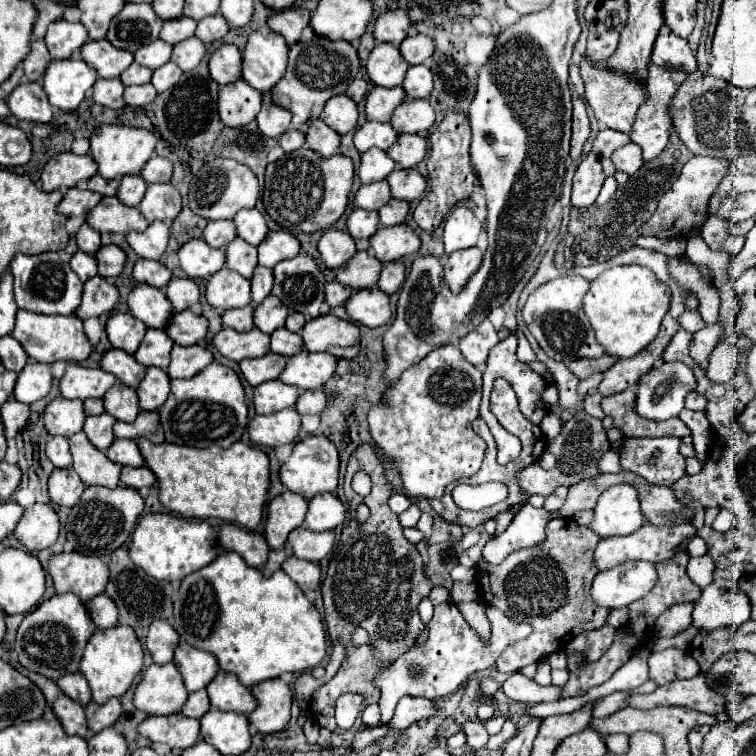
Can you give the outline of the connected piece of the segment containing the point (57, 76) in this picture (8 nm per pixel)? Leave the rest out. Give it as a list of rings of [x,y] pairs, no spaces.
[[[83,59],[51,61],[43,75],[43,91],[53,107],[73,111],[85,97],[85,91],[93,87],[97,73]]]

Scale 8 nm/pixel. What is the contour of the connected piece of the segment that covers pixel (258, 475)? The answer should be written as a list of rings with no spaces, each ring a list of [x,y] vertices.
[[[145,437],[137,439],[137,445],[159,481],[159,501],[171,513],[187,519],[219,517],[249,529],[259,525],[269,489],[269,457],[259,447],[237,441],[229,449],[219,449],[217,445],[197,449],[173,443],[155,445]]]

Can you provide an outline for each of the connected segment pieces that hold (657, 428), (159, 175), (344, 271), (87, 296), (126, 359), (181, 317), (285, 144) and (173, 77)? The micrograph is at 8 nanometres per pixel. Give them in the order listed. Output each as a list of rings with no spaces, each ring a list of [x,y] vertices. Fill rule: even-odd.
[[[631,389],[603,397],[601,407],[605,415],[613,417],[615,427],[619,427],[627,437],[685,437],[691,433],[679,417],[667,421],[647,421],[645,417],[639,417],[635,413],[635,391]]]
[[[159,155],[151,157],[141,171],[141,177],[145,183],[167,183],[171,179],[171,175],[173,175],[171,161],[165,157],[159,157]]]
[[[361,251],[355,253],[351,261],[347,261],[343,267],[337,269],[335,279],[351,289],[367,289],[377,283],[381,269],[383,263],[377,257],[373,257],[367,251]]]
[[[91,277],[83,285],[83,301],[75,309],[75,315],[79,319],[89,319],[89,317],[99,317],[103,313],[111,313],[115,303],[119,301],[119,291],[117,287],[103,279],[103,277]]]
[[[109,349],[101,357],[99,369],[107,371],[107,373],[113,373],[127,387],[137,387],[141,383],[141,379],[145,377],[145,369],[147,367],[137,363],[133,355],[123,353],[121,349]]]
[[[181,311],[175,313],[165,327],[167,335],[177,343],[177,345],[195,345],[199,343],[205,333],[207,333],[209,321],[203,315],[195,315],[193,311]]]
[[[287,129],[287,131],[279,137],[279,145],[283,147],[285,153],[291,153],[291,151],[303,147],[303,143],[305,143],[305,135],[303,135],[301,131],[297,131],[297,129]]]
[[[165,63],[165,65],[161,65],[159,69],[155,69],[153,71],[153,77],[151,77],[151,85],[155,85],[155,89],[157,89],[157,93],[163,93],[163,91],[167,91],[169,87],[173,87],[173,85],[177,85],[177,81],[179,81],[179,77],[181,77],[181,69],[175,65],[175,63]]]

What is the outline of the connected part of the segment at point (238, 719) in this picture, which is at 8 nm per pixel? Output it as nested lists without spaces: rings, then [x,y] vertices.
[[[209,709],[201,717],[201,737],[221,755],[241,755],[251,747],[249,721],[243,713]]]

